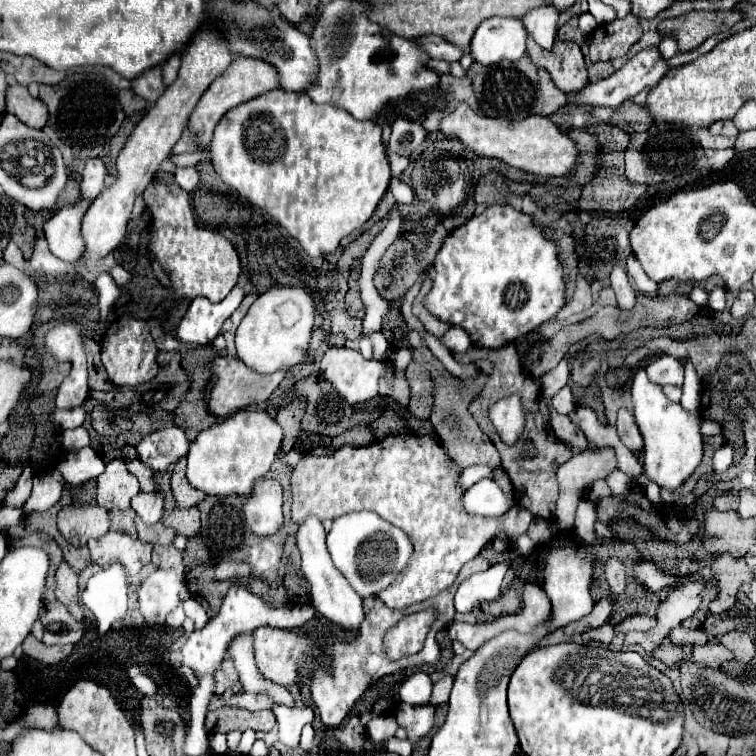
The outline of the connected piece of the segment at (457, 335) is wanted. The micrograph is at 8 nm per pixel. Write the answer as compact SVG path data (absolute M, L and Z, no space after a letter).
M451 326L443 338L439 338L439 342L453 354L459 354L459 352L467 352L469 346L471 346L471 340L469 340L469 334L457 326Z

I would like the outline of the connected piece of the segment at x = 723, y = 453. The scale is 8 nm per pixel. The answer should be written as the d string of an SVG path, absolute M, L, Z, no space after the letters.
M721 446L715 454L713 454L713 472L725 472L733 462L733 450L729 446Z

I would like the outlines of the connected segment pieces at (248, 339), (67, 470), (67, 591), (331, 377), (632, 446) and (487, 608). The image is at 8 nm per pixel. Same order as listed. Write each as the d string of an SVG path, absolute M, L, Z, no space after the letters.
M293 286L269 288L251 304L249 312L245 314L235 332L237 354L249 368L263 374L307 362L313 320L315 320L315 304L303 288Z
M87 446L75 452L67 452L57 470L63 474L67 484L75 486L85 480L97 478L105 470L105 462L91 446Z
M61 562L57 570L57 600L65 604L65 608L77 618L83 620L83 608L79 604L79 588L77 588L77 574L69 568L67 562Z
M331 346L323 354L319 366L319 376L349 404L359 404L377 396L379 376L389 368L383 360L365 360L359 352L343 346Z
M621 408L617 414L617 436L623 446L627 446L633 454L639 454L643 450L643 440L639 434L639 428L635 424L635 418L629 410Z
M507 590L507 592L503 592L503 596L499 596L497 600L481 604L481 610L483 610L485 614L495 616L495 618L505 616L505 614L515 614L515 612L521 610L521 598L517 596L515 590Z

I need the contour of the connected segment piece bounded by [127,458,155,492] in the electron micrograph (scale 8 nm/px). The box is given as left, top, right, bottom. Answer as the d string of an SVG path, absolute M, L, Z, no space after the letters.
M139 458L131 460L127 464L127 468L137 476L139 484L141 484L141 492L153 492L155 490L155 482L153 482L153 470L147 468Z

